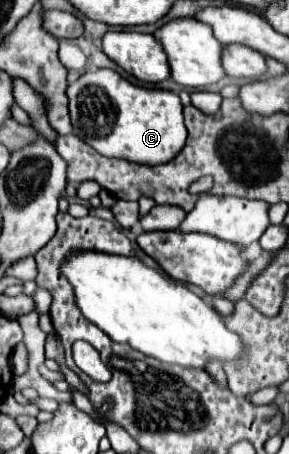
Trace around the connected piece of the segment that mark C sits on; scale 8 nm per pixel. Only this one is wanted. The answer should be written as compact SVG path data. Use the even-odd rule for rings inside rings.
M113 69L83 73L67 87L73 135L81 137L103 157L127 159L143 165L171 161L185 145L183 107L173 91L145 89L129 83Z

